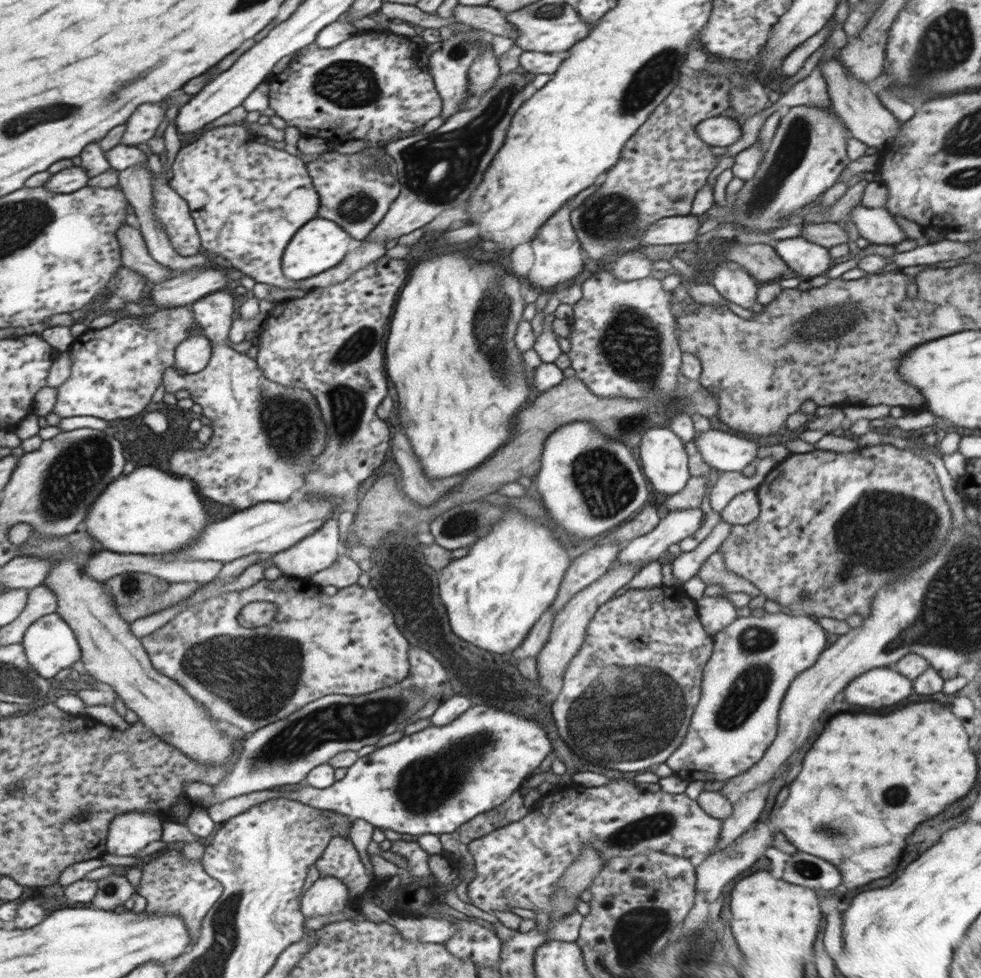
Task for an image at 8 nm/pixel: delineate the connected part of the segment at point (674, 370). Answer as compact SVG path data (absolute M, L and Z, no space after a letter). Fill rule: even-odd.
M599 271L581 284L581 299L573 304L573 317L568 318L572 332L567 337L570 350L566 352L577 376L600 398L639 398L655 400L671 396L678 384L683 353L679 347L676 316L671 310L671 292L664 290L661 279L653 276L621 281L610 271Z

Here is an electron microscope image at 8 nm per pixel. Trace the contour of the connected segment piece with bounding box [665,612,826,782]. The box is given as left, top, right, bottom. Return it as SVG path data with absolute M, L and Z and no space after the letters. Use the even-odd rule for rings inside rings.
M764 613L763 616L756 617L738 616L732 623L722 628L721 631L714 636L712 656L706 661L706 666L703 670L703 679L701 682L701 696L699 702L696 704L694 712L690 717L690 724L684 740L680 746L665 760L665 763L673 770L673 774L679 776L681 779L687 781L703 780L714 781L734 778L739 774L745 773L751 766L754 766L766 752L766 749L774 737L777 736L778 730L778 717L781 708L782 699L785 697L786 691L789 689L790 683L804 670L809 669L815 664L817 658L822 654L826 648L826 632L816 621L803 613Z

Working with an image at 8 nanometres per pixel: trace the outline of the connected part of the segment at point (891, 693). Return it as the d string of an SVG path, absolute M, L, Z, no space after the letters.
M876 668L862 676L858 676L850 686L844 690L844 698L850 704L868 706L868 708L882 708L902 702L912 694L912 682L890 670L890 668Z

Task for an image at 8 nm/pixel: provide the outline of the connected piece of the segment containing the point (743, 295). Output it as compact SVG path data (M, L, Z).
M726 264L714 265L709 284L716 288L722 298L738 306L749 309L756 300L756 279L748 272L732 270Z

